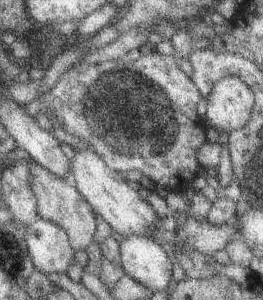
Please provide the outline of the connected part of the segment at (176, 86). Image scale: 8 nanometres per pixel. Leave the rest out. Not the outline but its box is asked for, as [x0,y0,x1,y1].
[36,51,208,193]

